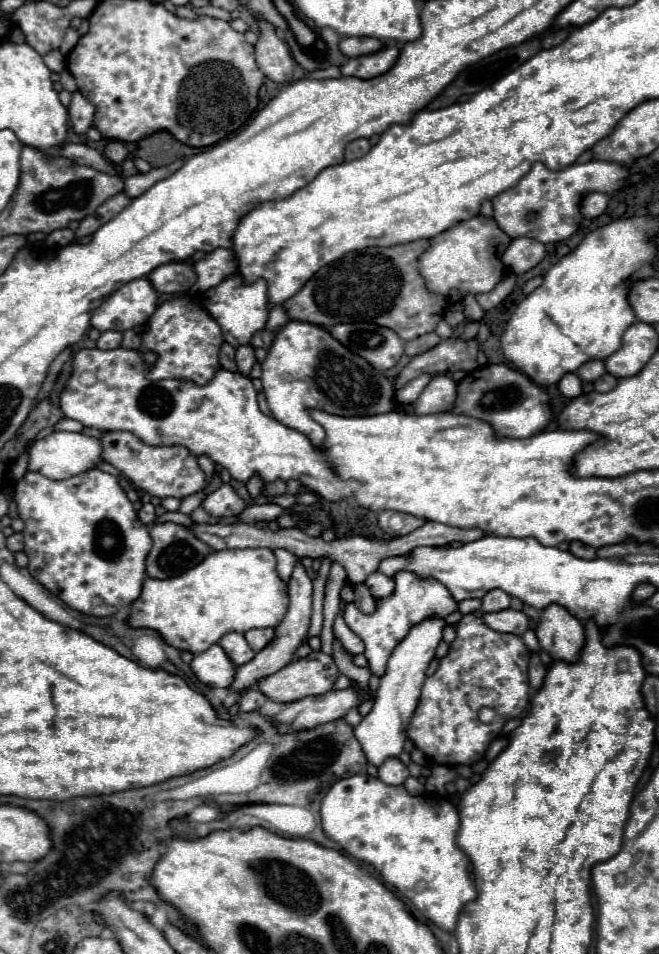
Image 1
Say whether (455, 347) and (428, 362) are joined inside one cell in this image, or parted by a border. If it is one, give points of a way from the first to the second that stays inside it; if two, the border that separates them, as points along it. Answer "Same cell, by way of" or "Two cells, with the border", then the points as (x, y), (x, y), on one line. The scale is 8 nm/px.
Same cell, by way of (442, 354)

